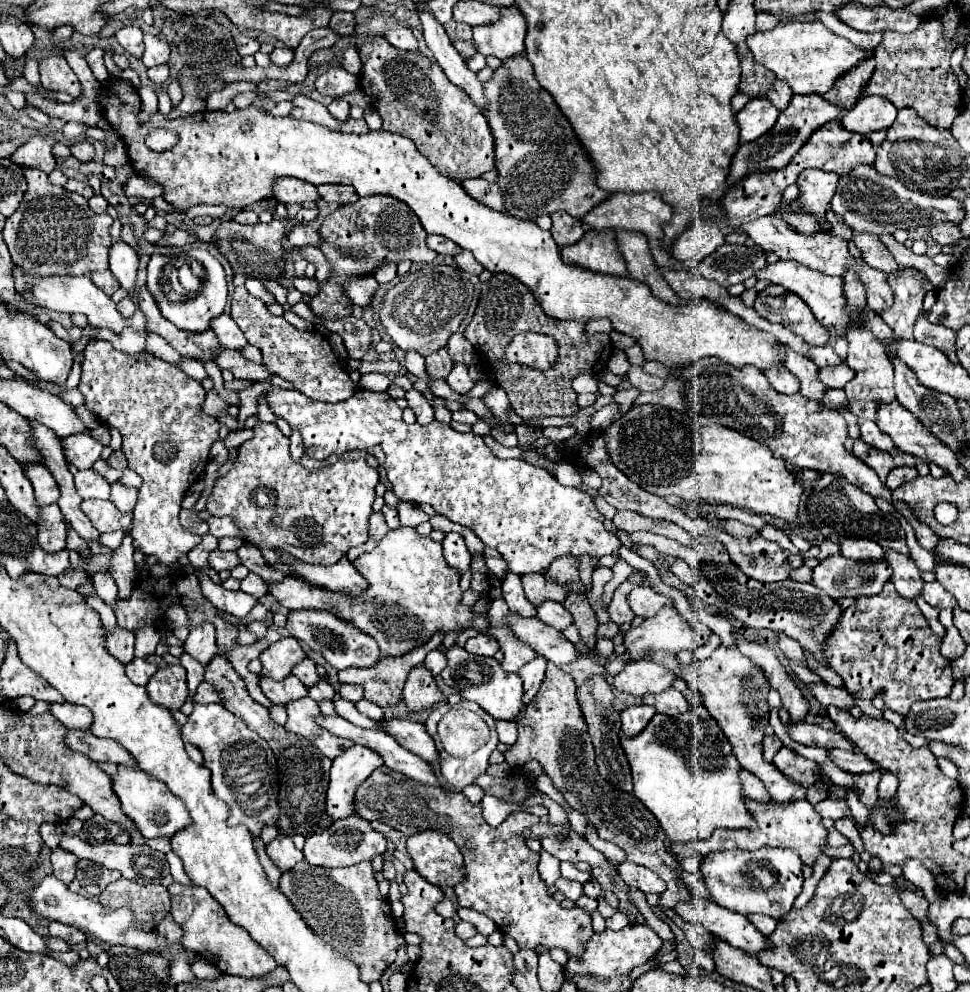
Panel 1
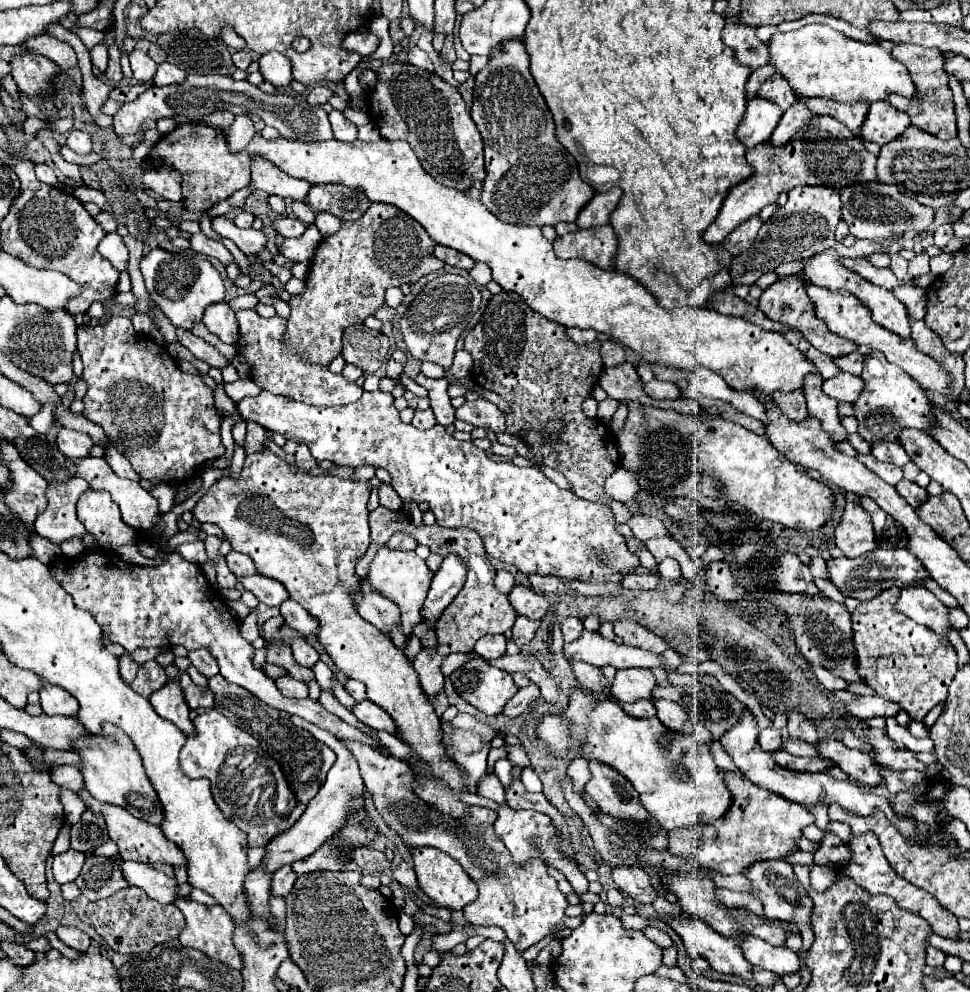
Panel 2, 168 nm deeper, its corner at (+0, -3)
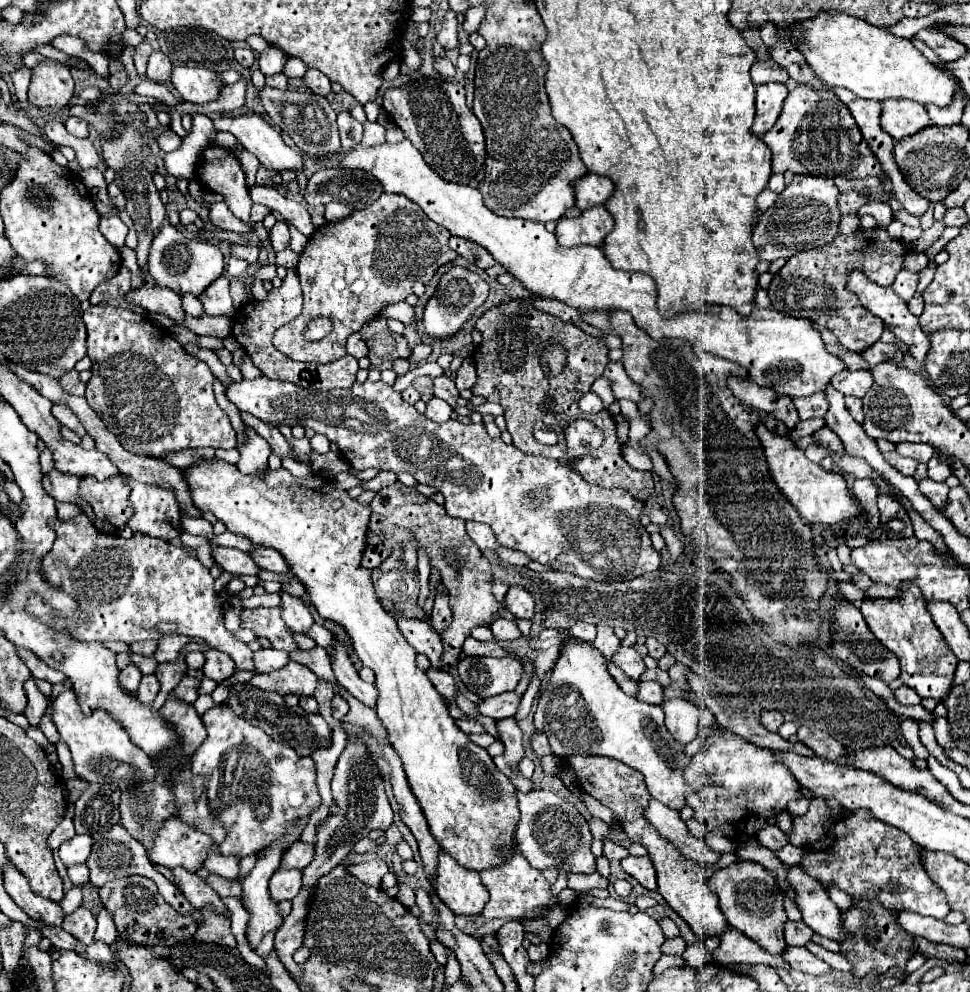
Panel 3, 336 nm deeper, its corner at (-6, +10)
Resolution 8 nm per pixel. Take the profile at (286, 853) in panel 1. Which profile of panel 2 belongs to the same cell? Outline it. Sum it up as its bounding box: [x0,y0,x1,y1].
[271,865,297,897]

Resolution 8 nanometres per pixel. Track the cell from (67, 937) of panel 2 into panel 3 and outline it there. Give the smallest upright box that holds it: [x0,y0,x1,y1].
[61,906,95,944]

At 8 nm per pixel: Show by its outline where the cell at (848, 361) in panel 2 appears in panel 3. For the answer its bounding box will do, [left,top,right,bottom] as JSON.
[859,342,903,366]

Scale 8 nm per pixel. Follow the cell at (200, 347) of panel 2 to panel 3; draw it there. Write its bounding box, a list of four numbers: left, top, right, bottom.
[127,286,185,326]

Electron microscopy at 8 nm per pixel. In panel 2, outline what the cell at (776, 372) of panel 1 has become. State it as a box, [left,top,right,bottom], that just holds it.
[771,393,809,421]

